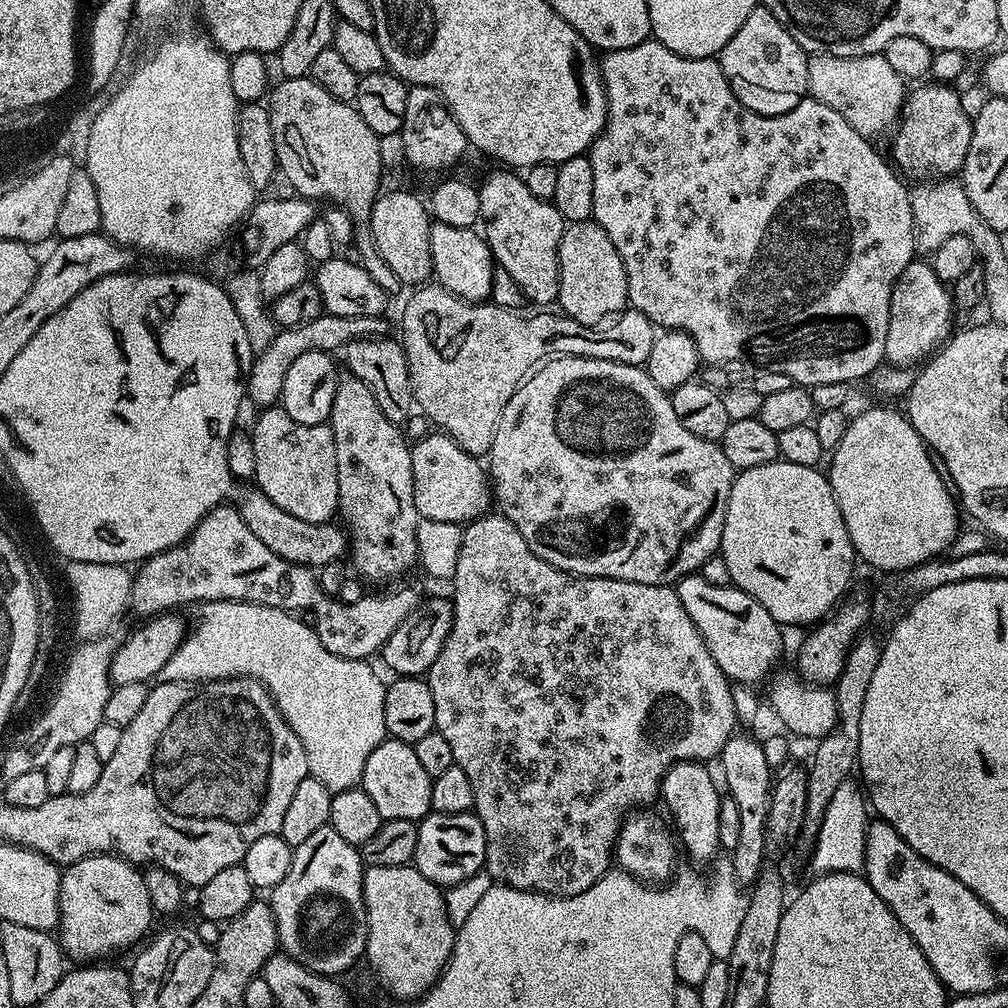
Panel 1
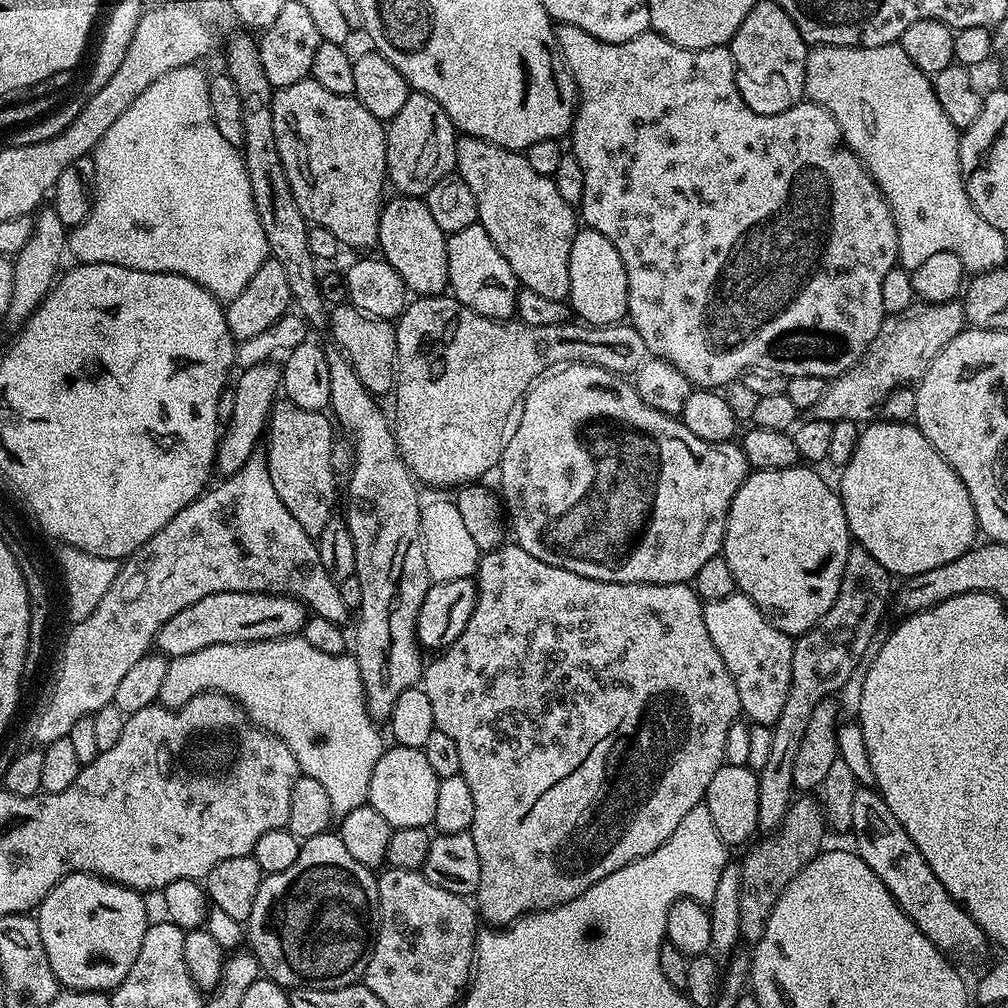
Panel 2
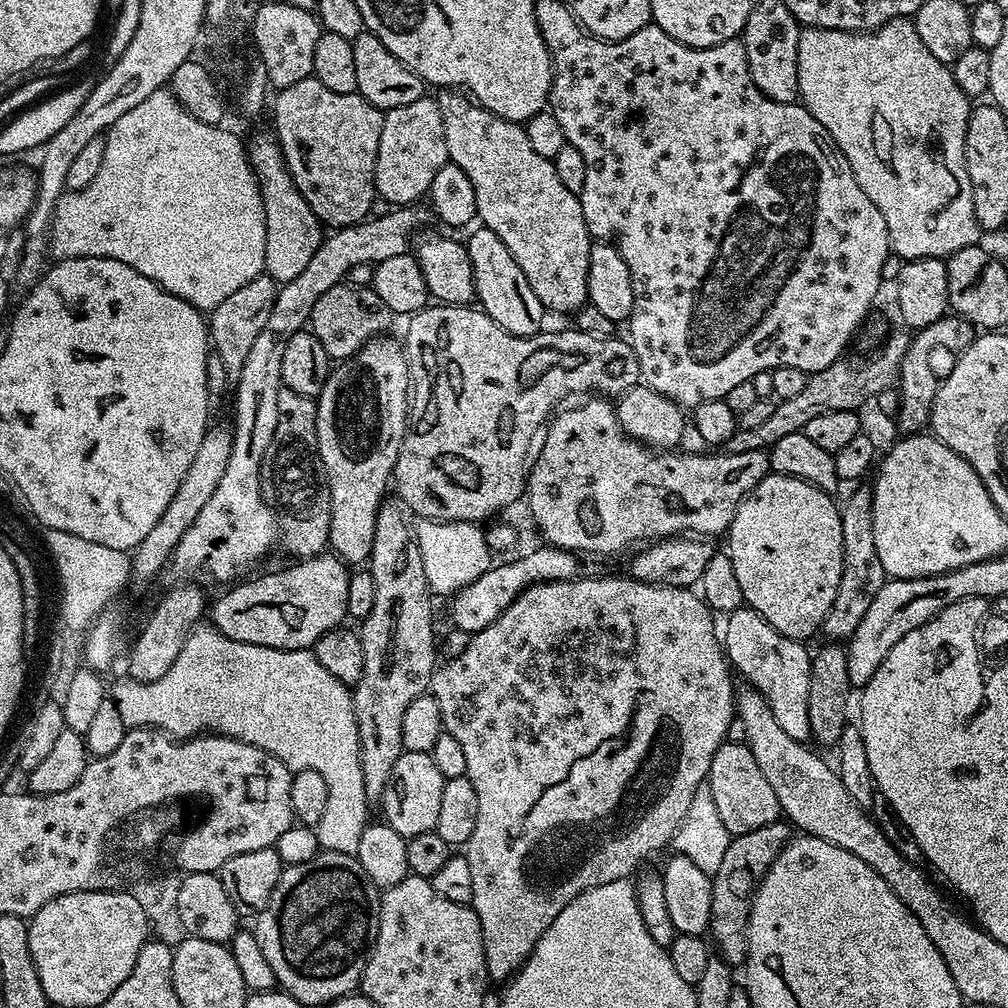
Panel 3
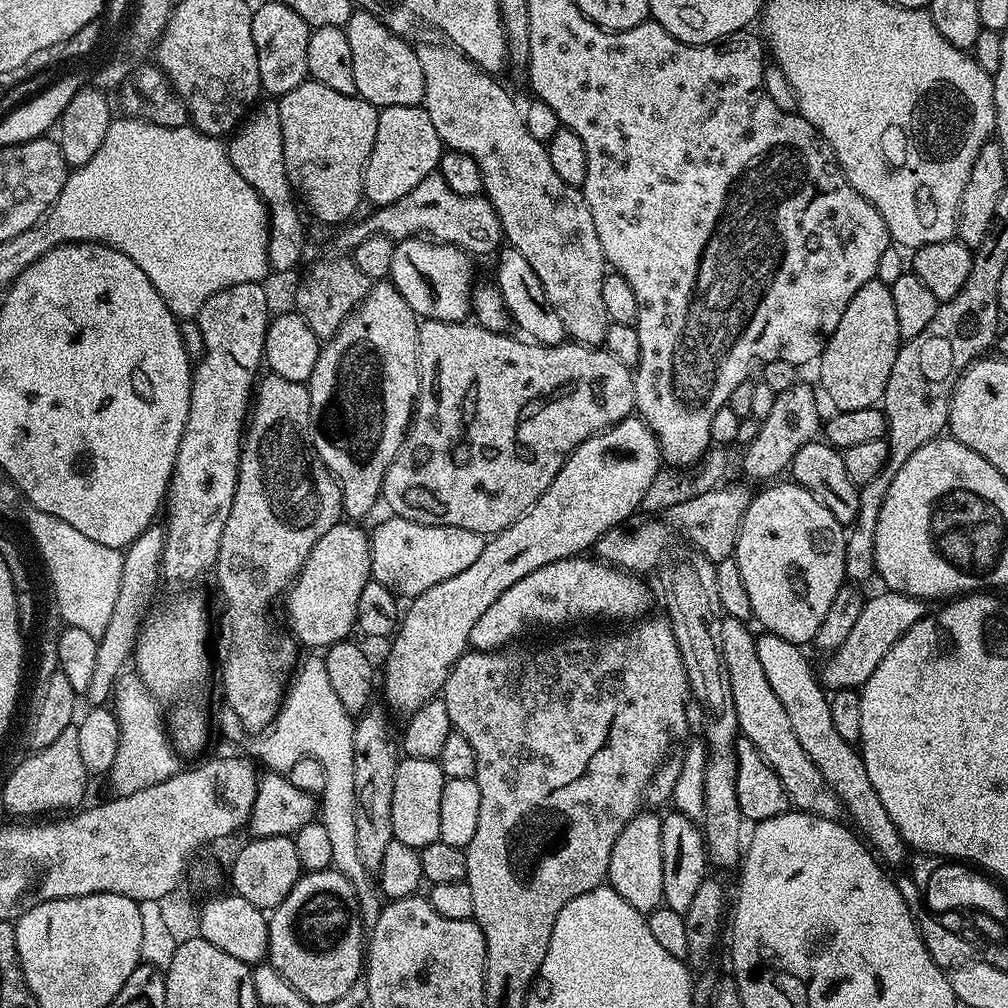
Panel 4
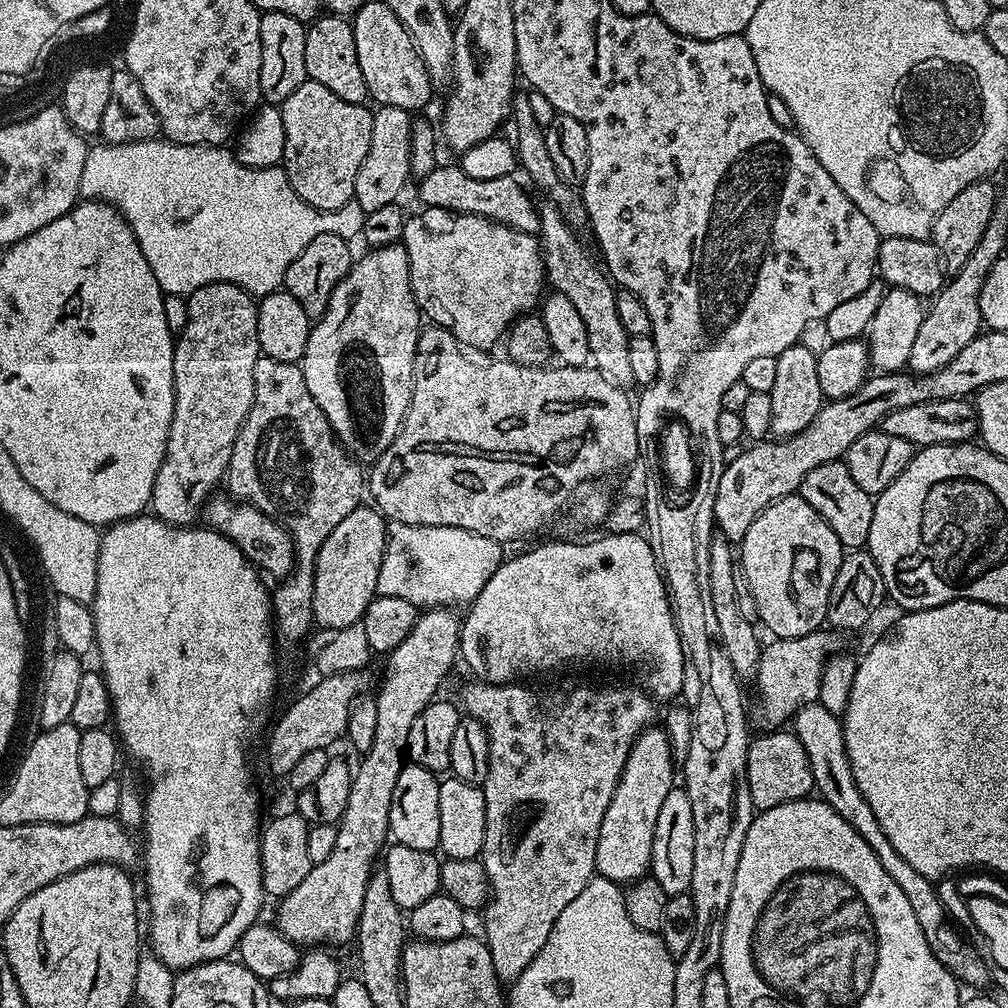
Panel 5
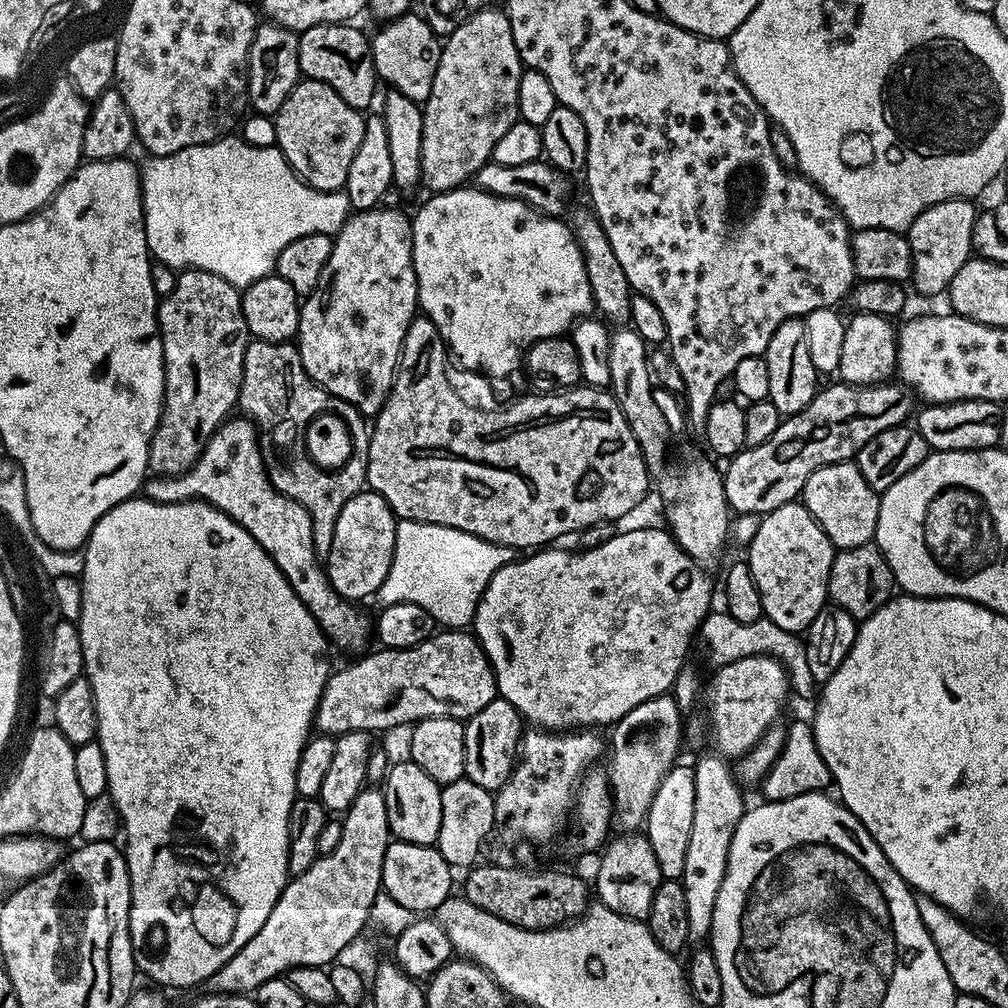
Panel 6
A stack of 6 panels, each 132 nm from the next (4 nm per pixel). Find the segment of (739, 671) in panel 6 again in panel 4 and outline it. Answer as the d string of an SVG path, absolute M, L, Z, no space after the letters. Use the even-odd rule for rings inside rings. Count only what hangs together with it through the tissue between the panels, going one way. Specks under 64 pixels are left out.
M880 590L877 596L869 595L864 602L862 614L858 614L858 622L854 622L854 630L846 637L846 642L831 653L832 656L824 664L824 669L819 669L818 676L823 687L828 690L838 688L864 687L864 684L878 670L878 662L886 658L890 646L910 630L926 614L926 604L923 600L915 600L904 592L889 592Z

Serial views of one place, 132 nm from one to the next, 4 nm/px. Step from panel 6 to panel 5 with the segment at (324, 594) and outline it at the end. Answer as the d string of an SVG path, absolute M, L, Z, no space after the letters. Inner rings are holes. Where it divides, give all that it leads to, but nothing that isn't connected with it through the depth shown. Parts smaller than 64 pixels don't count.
M216 494L209 499L202 509L202 516L207 527L214 532L221 532L226 539L234 542L238 550L249 562L256 565L261 573L283 578L292 575L292 567L296 565L296 548L292 544L292 536L278 521L260 512L253 504L245 504L231 495Z

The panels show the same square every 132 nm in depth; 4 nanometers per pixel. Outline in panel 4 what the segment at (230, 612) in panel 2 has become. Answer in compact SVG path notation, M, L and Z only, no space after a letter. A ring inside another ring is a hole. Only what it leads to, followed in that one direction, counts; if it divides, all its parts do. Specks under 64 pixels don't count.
M341 522L326 530L326 534L318 538L314 550L310 550L310 558L306 558L302 570L297 574L296 583L286 593L289 624L287 627L303 647L305 644L306 647L312 648L308 650L327 650L334 643L347 641L356 628L358 598L362 594L362 589L372 579L372 559L370 558L372 541L369 533L363 532L360 527L361 525L356 522Z

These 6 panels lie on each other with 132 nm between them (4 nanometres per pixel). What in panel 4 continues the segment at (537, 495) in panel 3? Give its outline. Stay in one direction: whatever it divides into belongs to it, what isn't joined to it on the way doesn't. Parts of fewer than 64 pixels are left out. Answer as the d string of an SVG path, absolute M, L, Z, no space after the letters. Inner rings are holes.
M797 382L789 389L776 394L776 401L766 414L766 418L759 421L752 441L744 452L744 472L752 480L772 482L777 479L780 471L791 465L794 454L802 450L812 440L817 439L822 432L822 415L816 405L816 396L803 382ZM776 476L776 477L775 477Z

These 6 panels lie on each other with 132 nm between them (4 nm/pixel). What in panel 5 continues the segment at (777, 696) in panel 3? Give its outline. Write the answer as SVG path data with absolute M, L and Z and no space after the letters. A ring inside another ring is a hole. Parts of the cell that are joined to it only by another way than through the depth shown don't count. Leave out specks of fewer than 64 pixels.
M819 702L806 704L796 711L790 721L790 728L802 742L802 750L806 750L806 758L810 758L812 782L819 799L825 800L838 814L842 814L842 818L846 818L846 822L850 822L850 826L854 826L854 830L862 834L870 850L878 854L878 862L882 862L886 874L894 878L895 884L910 901L910 907L914 910L914 918L918 918L918 926L922 926L922 934L926 934L926 942L938 958L938 962L942 962L942 966L950 969L957 981L965 985L966 983L973 984L976 987L973 989L976 990L983 989L980 987L986 982L989 983L990 980L989 965L981 957L980 961L976 957L975 950L948 925L944 904L940 901L939 894L936 893L937 885L927 880L922 874L918 874L918 870L914 870L914 866L910 866L910 862L906 862L906 858L902 858L902 854L898 854L898 850L890 846L890 838L886 838L882 826L878 826L878 818L874 818L874 810L870 810L870 802L862 798L854 782L850 758L846 754L844 725L841 717L835 712L826 711Z

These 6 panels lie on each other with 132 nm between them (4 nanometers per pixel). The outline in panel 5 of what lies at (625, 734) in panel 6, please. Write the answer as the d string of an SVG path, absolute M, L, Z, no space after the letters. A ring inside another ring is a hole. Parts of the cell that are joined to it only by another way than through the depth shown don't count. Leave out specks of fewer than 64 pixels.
M660 726L645 728L632 743L626 766L614 790L614 798L610 798L606 818L602 818L596 851L599 875L621 886L635 884L649 875L654 850L654 826L658 826L658 813L662 811L662 802L666 802L666 794L670 794L674 787L672 767L674 761L668 733Z

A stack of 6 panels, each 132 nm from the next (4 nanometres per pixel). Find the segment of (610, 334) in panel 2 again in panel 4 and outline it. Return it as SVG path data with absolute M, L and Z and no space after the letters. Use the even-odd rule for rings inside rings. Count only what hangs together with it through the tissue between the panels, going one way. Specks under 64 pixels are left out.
M424 320L419 325L420 333L418 334L418 346L420 347L420 395L416 398L416 407L412 417L412 423L409 427L408 434L404 438L404 445L398 450L398 454L394 458L394 462L390 462L390 470L386 470L386 478L384 479L384 490L382 493L383 503L388 503L395 515L402 517L403 520L413 520L416 524L429 524L430 526L446 526L447 528L461 528L462 530L470 530L481 534L495 534L501 532L504 528L509 528L523 512L527 512L537 498L544 493L550 486L550 482L558 474L560 467L564 465L564 461L568 459L568 455L580 445L586 438L590 438L594 434L604 432L610 425L616 424L619 420L625 420L627 416L633 415L636 395L634 394L634 372L633 369L622 366L622 362L618 362L618 358L614 358L614 354L610 354L603 347L589 346L587 344L577 344L575 342L565 342L563 344L538 344L529 342L527 339L519 338L515 340L512 334L502 332L491 332L475 322L446 322L445 320Z

